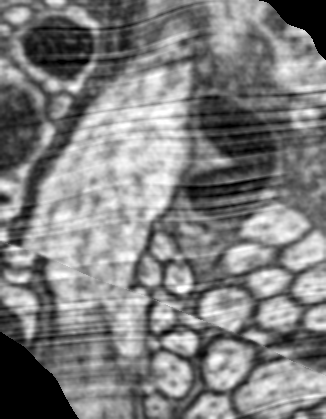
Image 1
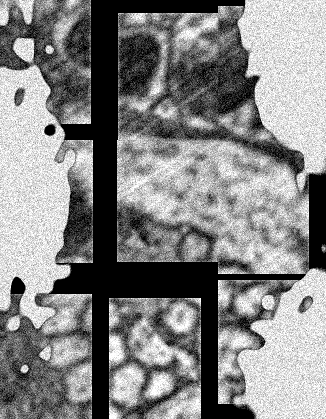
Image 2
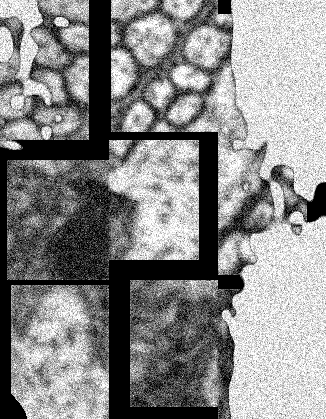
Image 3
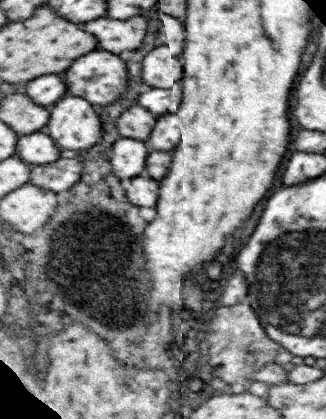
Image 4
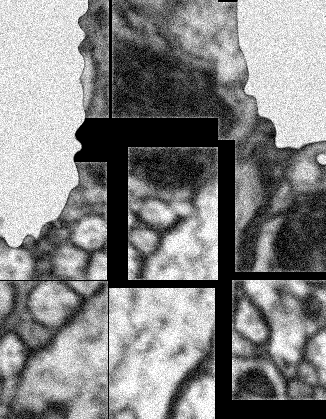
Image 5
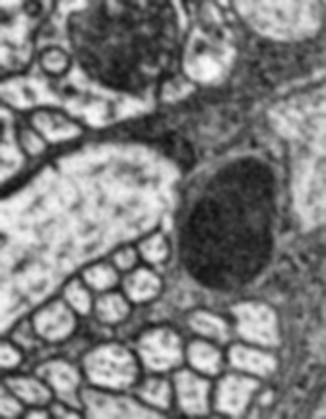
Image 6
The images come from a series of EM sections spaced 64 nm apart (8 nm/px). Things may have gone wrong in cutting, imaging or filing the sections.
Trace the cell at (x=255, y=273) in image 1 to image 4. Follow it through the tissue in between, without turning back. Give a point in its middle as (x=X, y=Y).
(x=35, y=149)

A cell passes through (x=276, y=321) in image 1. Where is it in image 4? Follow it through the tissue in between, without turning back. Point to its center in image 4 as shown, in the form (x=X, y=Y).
(x=17, y=112)

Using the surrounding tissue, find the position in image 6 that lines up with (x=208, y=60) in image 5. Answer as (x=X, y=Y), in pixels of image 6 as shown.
(x=290, y=190)

